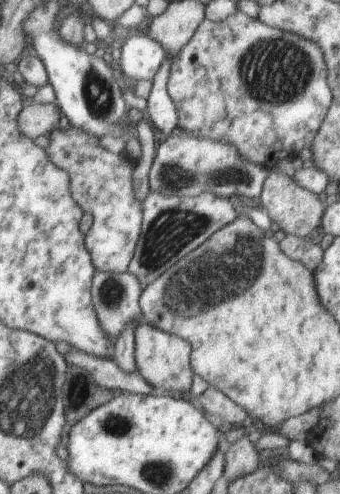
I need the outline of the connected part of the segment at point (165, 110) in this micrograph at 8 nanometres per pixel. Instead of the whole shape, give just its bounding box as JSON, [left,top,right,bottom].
[147,56,178,135]

